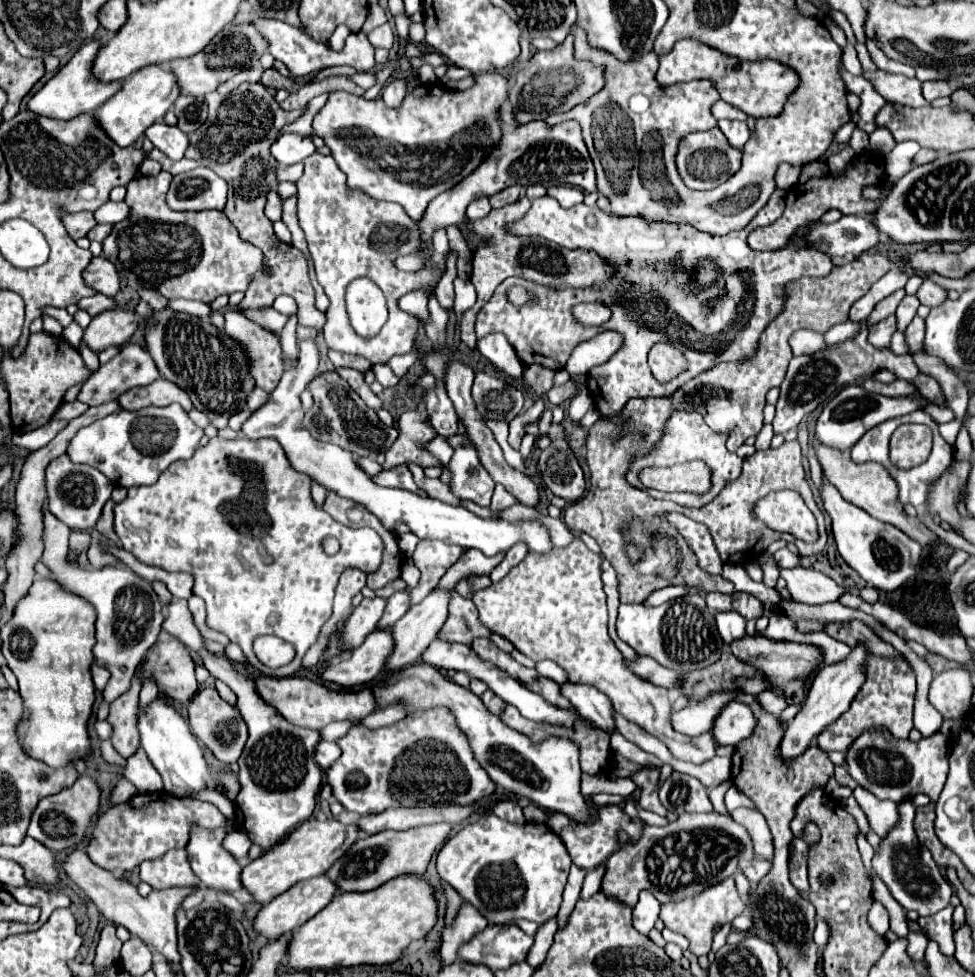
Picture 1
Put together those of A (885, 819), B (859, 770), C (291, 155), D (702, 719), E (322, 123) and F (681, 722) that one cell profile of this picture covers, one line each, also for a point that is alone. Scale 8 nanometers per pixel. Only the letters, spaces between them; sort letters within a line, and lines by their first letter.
A
B
C
D F
E

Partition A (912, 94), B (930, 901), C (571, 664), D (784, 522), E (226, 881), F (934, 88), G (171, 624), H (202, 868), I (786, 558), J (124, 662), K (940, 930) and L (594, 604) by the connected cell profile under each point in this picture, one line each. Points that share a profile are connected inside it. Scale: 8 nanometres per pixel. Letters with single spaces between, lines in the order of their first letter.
A
B
C L
D
E H
F
G
I
J
K

